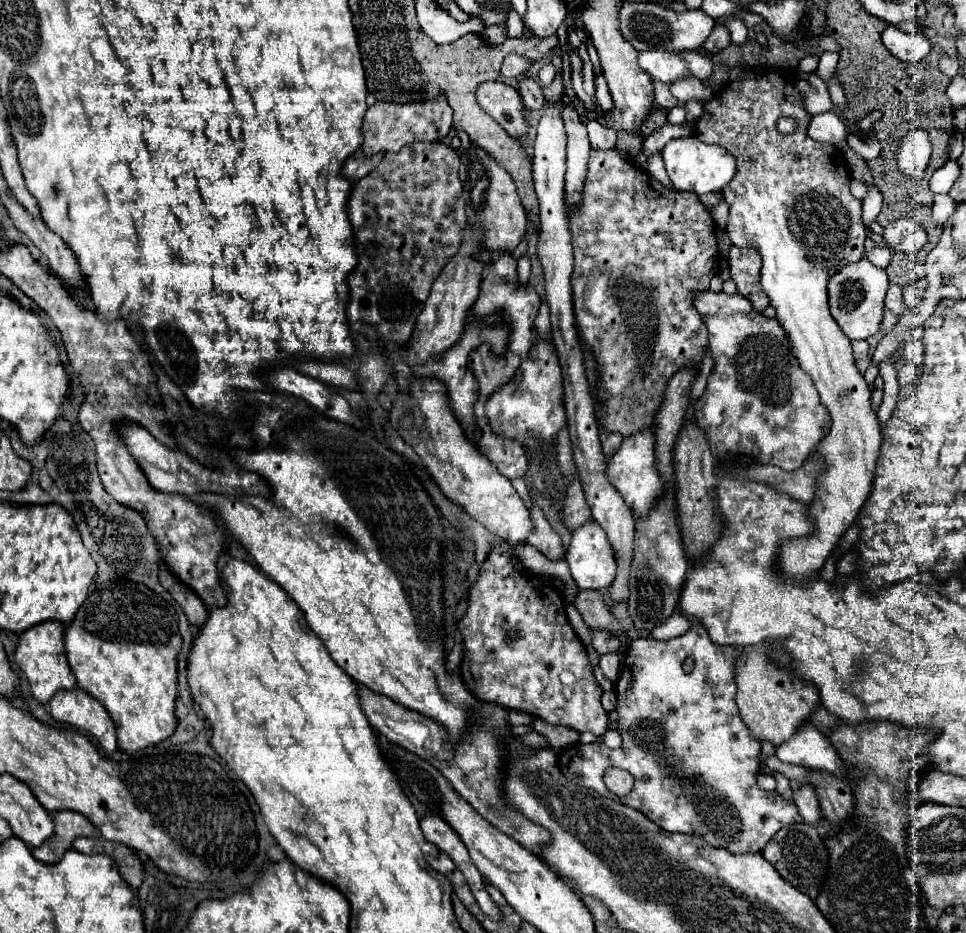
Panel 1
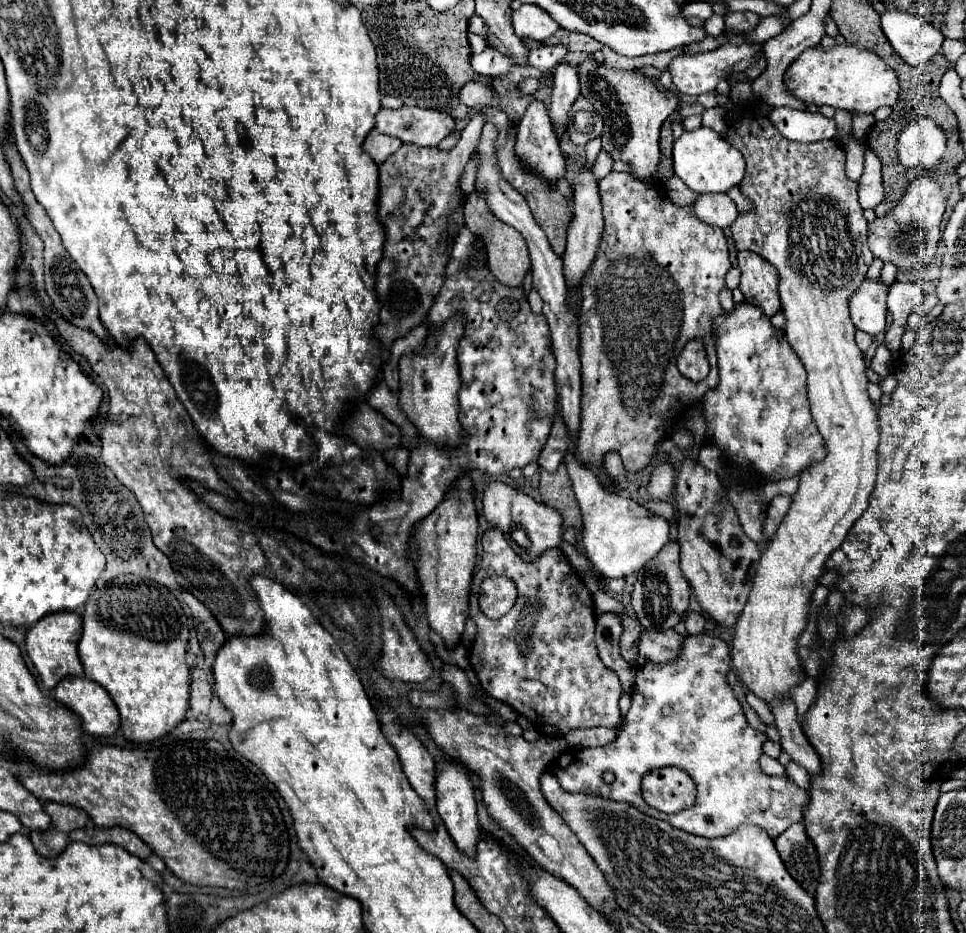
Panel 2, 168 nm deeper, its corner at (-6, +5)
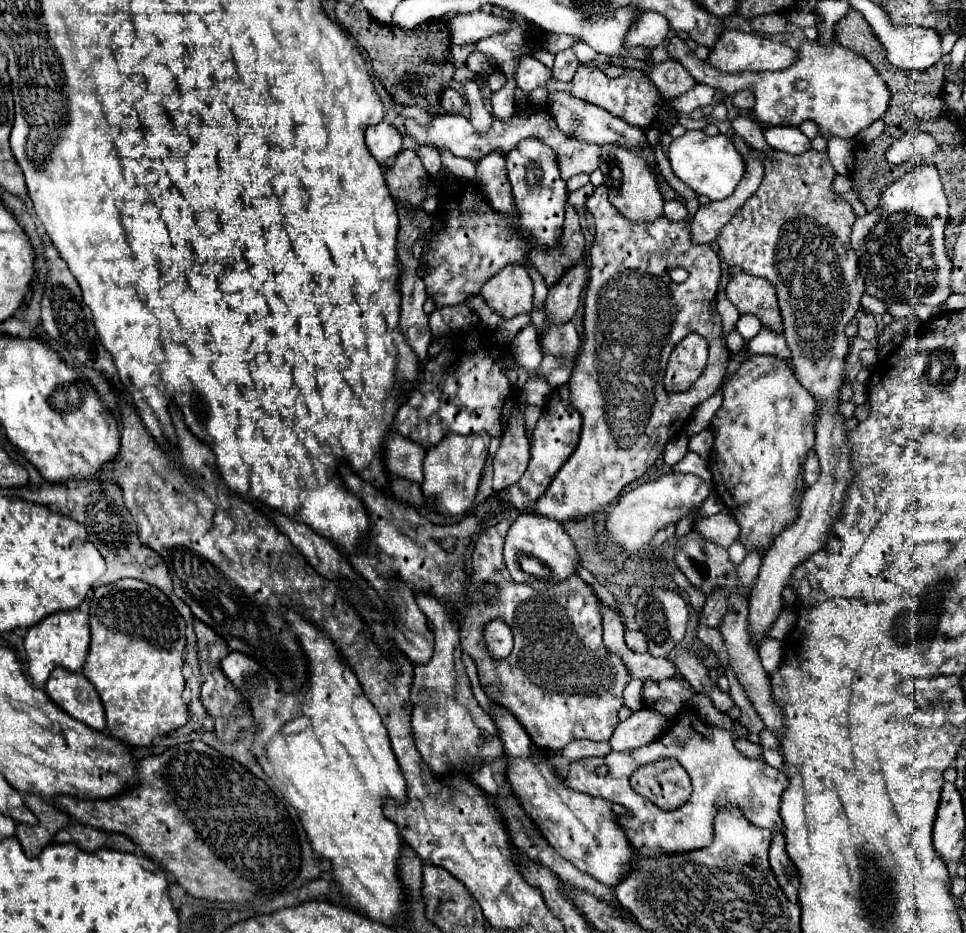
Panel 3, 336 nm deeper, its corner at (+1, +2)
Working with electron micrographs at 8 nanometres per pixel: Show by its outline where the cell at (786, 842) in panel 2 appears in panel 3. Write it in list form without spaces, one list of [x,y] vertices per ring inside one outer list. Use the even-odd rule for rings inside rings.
[[[782,832],[774,834],[772,844],[770,844],[770,866],[778,878],[780,888],[788,896],[788,900],[798,902],[798,888],[800,888],[800,874],[798,868],[788,860],[786,854],[786,838]]]

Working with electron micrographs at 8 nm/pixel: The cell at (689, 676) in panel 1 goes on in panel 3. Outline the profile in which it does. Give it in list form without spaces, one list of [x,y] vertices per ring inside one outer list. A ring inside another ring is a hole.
[[[652,678],[644,680],[642,686],[642,706],[648,710],[656,710],[670,722],[670,730],[656,740],[652,740],[646,746],[626,750],[626,752],[610,752],[600,758],[584,758],[570,762],[568,776],[564,778],[564,784],[572,790],[604,798],[608,802],[620,804],[626,808],[628,816],[620,816],[620,828],[624,828],[624,834],[628,836],[628,842],[642,854],[642,856],[654,856],[656,852],[688,852],[696,848],[704,848],[712,844],[714,828],[712,820],[716,818],[716,812],[722,806],[736,806],[744,812],[744,816],[760,826],[774,832],[782,832],[784,824],[780,820],[780,798],[784,790],[788,788],[788,776],[780,770],[774,770],[764,760],[750,760],[742,756],[734,740],[748,738],[750,732],[740,724],[740,720],[734,720],[734,728],[720,728],[710,726],[692,704],[692,696],[696,690],[684,680],[684,678],[666,678],[662,682],[656,682]],[[660,758],[676,758],[684,770],[692,778],[692,798],[682,806],[676,808],[672,814],[666,814],[664,810],[656,808],[650,800],[644,800],[642,796],[636,796],[636,792],[630,788],[630,776],[634,770],[638,770],[644,764],[656,762]],[[606,764],[610,768],[606,778],[598,778],[596,768]]]

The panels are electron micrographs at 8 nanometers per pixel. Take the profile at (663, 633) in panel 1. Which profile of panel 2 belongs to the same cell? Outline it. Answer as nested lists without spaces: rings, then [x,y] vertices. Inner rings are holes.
[[[691,613],[691,615],[687,615],[687,619],[685,619],[683,623],[685,623],[685,627],[687,627],[687,631],[689,631],[691,635],[698,635],[704,631],[705,621],[701,613]]]

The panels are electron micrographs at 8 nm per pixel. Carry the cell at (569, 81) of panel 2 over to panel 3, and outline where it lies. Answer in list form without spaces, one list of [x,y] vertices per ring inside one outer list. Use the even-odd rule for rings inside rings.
[[[570,48],[558,52],[556,60],[554,60],[554,66],[552,66],[552,78],[558,80],[558,82],[572,82],[572,76],[576,74],[578,64],[580,62],[576,60],[576,56]]]

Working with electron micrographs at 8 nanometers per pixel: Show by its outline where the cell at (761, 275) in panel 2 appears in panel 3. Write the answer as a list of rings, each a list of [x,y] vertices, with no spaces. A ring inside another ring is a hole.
[[[730,266],[728,272],[730,282],[726,286],[726,296],[740,310],[740,314],[754,314],[764,326],[772,328],[774,332],[782,332],[774,284],[766,278],[752,276],[736,266]]]

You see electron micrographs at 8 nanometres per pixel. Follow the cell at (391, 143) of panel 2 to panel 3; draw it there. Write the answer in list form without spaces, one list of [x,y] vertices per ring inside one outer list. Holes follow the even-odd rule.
[[[380,122],[366,130],[366,146],[368,146],[370,154],[378,160],[378,164],[384,166],[388,158],[392,158],[400,152],[402,136],[396,130],[396,126]]]

